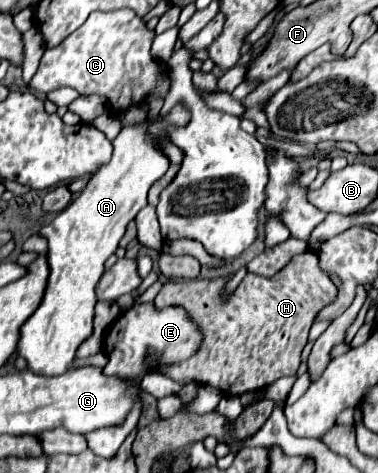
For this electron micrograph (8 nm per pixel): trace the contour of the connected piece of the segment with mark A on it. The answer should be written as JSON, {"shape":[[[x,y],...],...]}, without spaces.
{"shape":[[[175,105],[167,115],[157,115],[155,119],[147,117],[143,123],[137,125],[123,125],[123,131],[111,141],[113,155],[109,163],[103,163],[99,171],[95,171],[85,185],[85,189],[63,209],[49,225],[41,227],[39,235],[49,241],[49,283],[45,297],[39,305],[39,309],[27,319],[27,323],[21,327],[21,339],[19,339],[19,355],[27,359],[29,369],[37,375],[57,375],[71,367],[77,347],[93,333],[93,309],[97,303],[95,297],[95,285],[103,275],[105,261],[117,251],[121,237],[125,235],[127,223],[135,219],[135,215],[147,205],[147,191],[151,185],[161,179],[169,169],[169,159],[160,148],[163,141],[169,140],[167,131],[169,127],[183,127],[189,121],[189,111],[183,105]]]}

